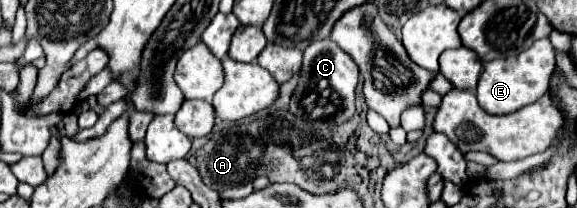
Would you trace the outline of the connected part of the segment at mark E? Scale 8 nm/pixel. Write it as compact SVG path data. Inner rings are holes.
M549 38L537 40L529 50L517 56L487 62L481 72L481 80L477 84L477 100L481 108L489 114L511 114L527 104L537 102L549 92L549 80L553 70L555 70L555 54Z

